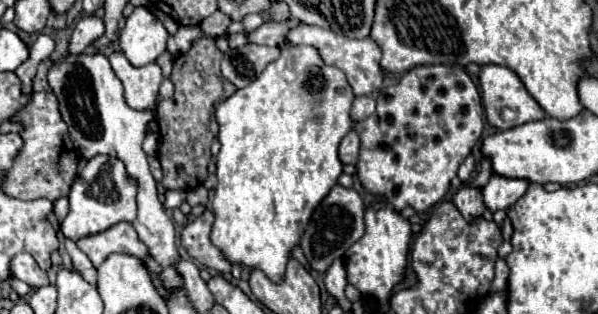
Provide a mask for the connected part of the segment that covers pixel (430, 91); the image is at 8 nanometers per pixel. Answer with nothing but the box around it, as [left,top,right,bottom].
[355,64,483,212]

